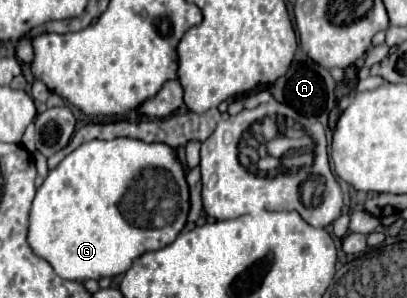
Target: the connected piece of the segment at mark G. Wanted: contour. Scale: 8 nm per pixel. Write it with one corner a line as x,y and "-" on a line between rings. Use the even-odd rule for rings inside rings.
133,138
91,140
83,142
77,150
65,156
37,188
29,212
27,242
31,250
37,256
45,258
61,278
77,282
89,278
99,280
103,276
123,274
125,270
129,270
137,256
165,248
169,242
173,242
185,226
187,210
189,192
185,182
185,170
181,168
175,152
167,144
147,144
-
133,222
165,222
165,226
143,228

